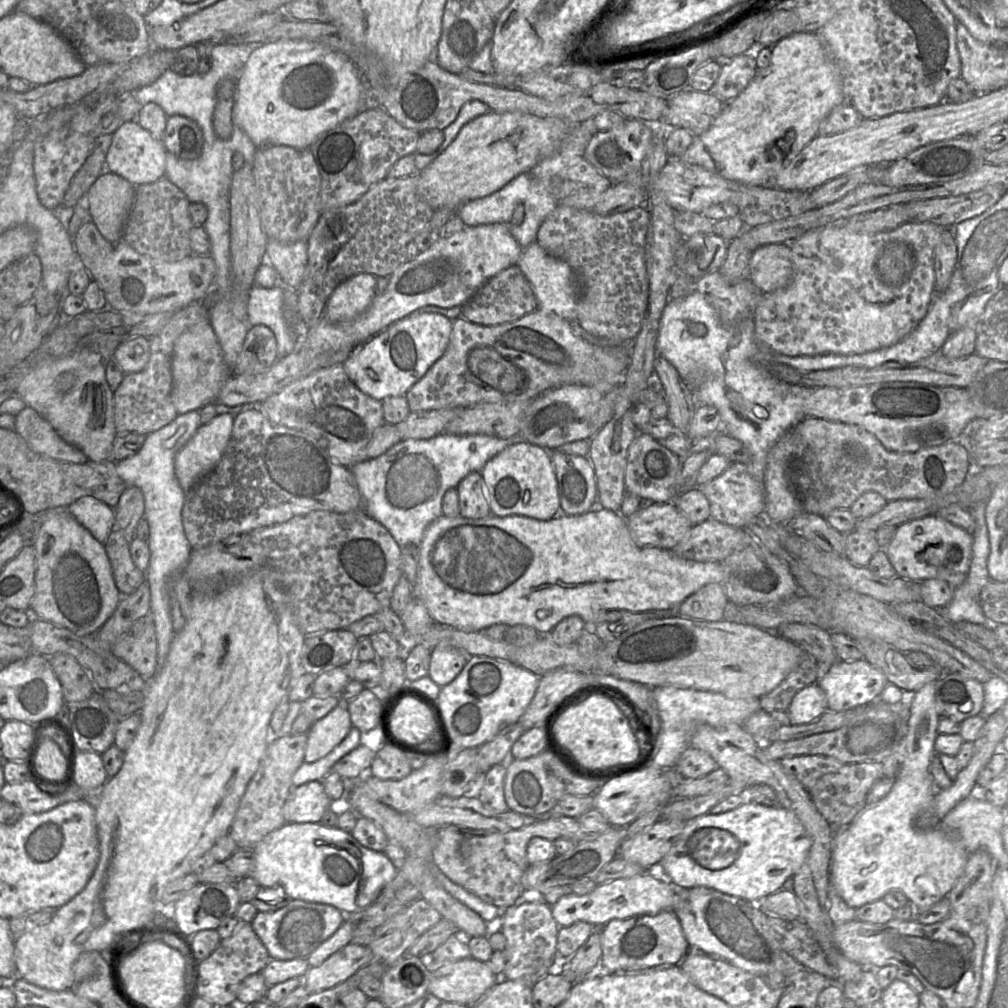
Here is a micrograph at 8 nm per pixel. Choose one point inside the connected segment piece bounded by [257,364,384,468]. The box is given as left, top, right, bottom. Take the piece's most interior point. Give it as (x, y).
(327, 405)

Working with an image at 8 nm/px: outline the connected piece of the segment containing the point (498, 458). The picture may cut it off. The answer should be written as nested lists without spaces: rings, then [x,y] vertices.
[[[526,441],[512,443],[485,464],[481,475],[493,515],[521,515],[547,521],[562,514],[551,453],[540,446]]]

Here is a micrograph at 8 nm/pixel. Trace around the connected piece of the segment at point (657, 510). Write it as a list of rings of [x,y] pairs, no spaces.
[[[674,502],[653,503],[626,519],[639,546],[672,549],[682,541],[693,524]]]

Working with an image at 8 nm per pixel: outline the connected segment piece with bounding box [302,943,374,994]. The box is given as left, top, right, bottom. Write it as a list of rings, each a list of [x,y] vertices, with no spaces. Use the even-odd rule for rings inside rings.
[[[349,943],[319,966],[310,967],[302,977],[302,983],[309,990],[309,994],[329,989],[344,982],[373,960],[374,955],[368,946]]]

